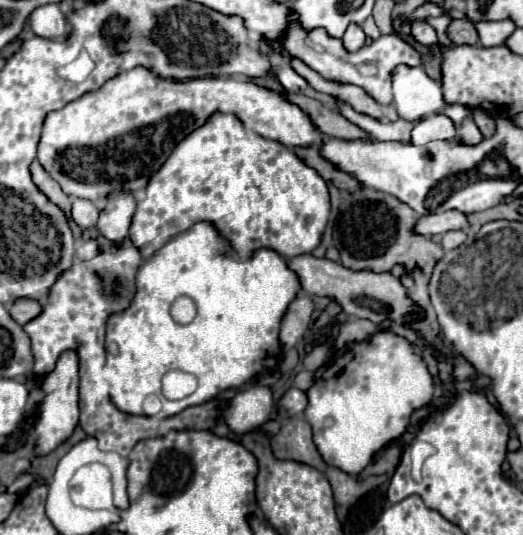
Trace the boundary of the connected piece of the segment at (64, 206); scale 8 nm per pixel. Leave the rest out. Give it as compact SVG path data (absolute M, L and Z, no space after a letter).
M37 160L31 164L31 174L33 174L35 184L39 186L39 190L41 190L53 204L57 204L67 218L71 218L71 198L69 198L69 196L61 190L61 186L43 170L43 166L41 166Z

